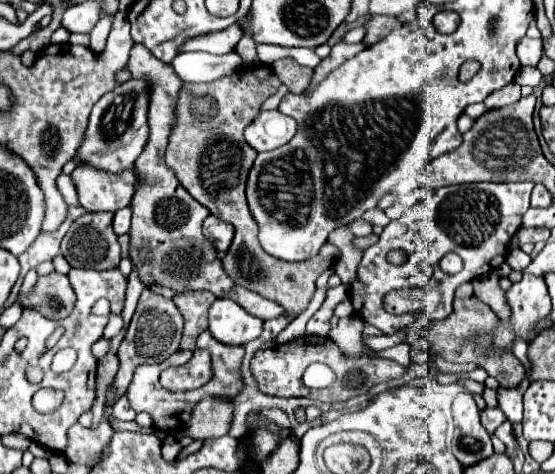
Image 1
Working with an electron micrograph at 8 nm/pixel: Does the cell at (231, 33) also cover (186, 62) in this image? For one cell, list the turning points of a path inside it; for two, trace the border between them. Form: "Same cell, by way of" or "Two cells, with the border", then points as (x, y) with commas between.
Two cells, with the border (178, 54), (184, 52), (197, 51), (209, 52), (212, 54), (225, 54), (235, 50)

